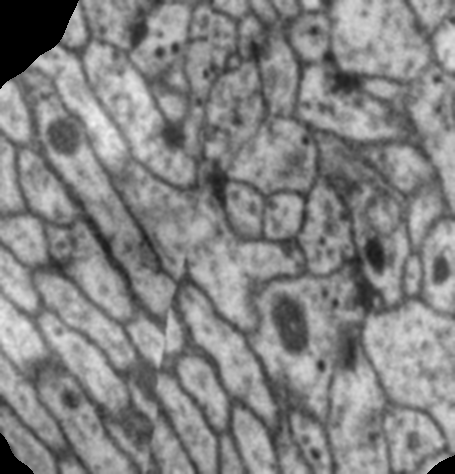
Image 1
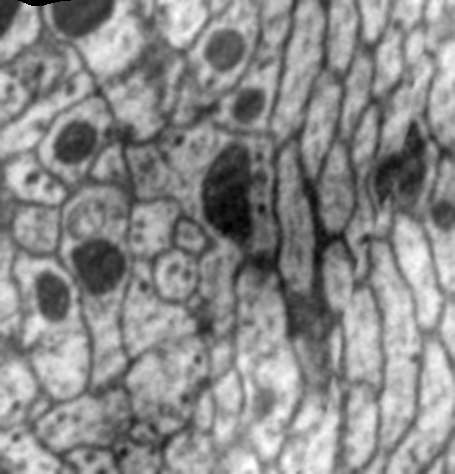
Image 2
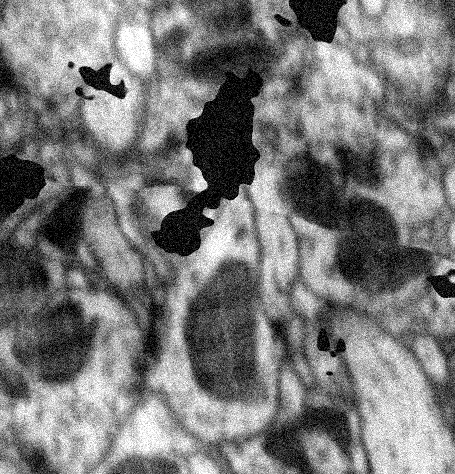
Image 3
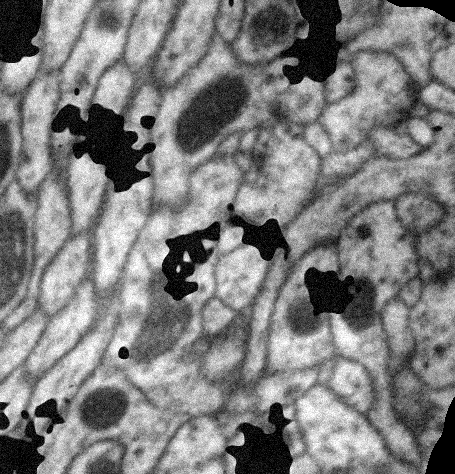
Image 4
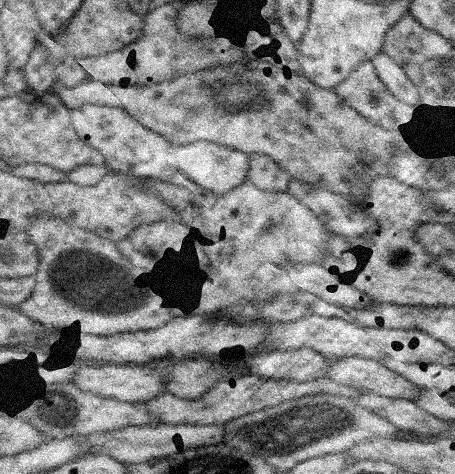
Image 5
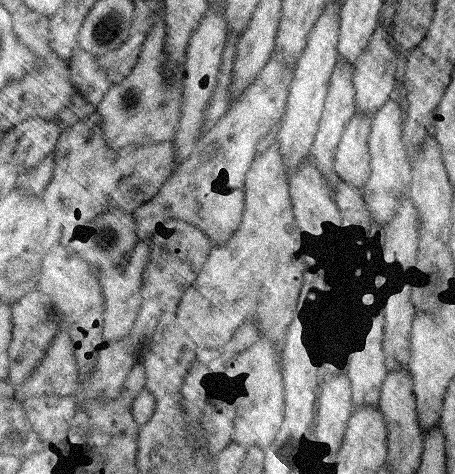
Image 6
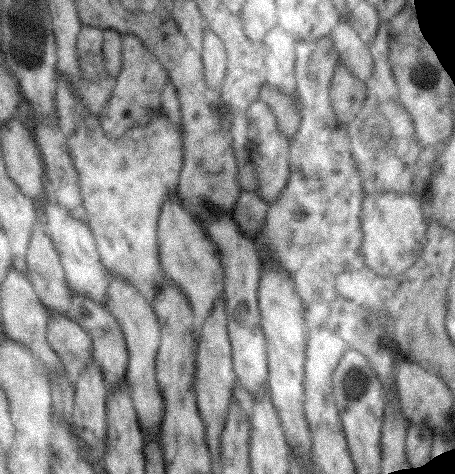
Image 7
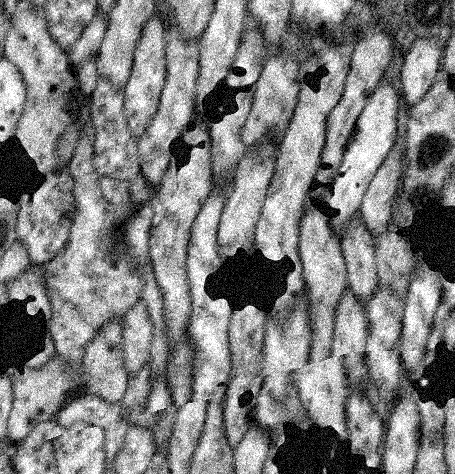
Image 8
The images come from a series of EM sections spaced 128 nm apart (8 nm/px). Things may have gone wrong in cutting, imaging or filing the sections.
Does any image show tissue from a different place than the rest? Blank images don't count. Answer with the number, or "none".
3

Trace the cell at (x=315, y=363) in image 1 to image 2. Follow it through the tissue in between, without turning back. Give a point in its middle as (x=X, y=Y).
(x=227, y=181)

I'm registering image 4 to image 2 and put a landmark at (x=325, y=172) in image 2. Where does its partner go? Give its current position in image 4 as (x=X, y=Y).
(x=56, y=319)

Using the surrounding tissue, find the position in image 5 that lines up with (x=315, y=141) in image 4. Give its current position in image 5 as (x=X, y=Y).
(x=100, y=172)

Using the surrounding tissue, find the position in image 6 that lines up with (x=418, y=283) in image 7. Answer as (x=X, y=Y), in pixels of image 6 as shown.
(x=14, y=99)

